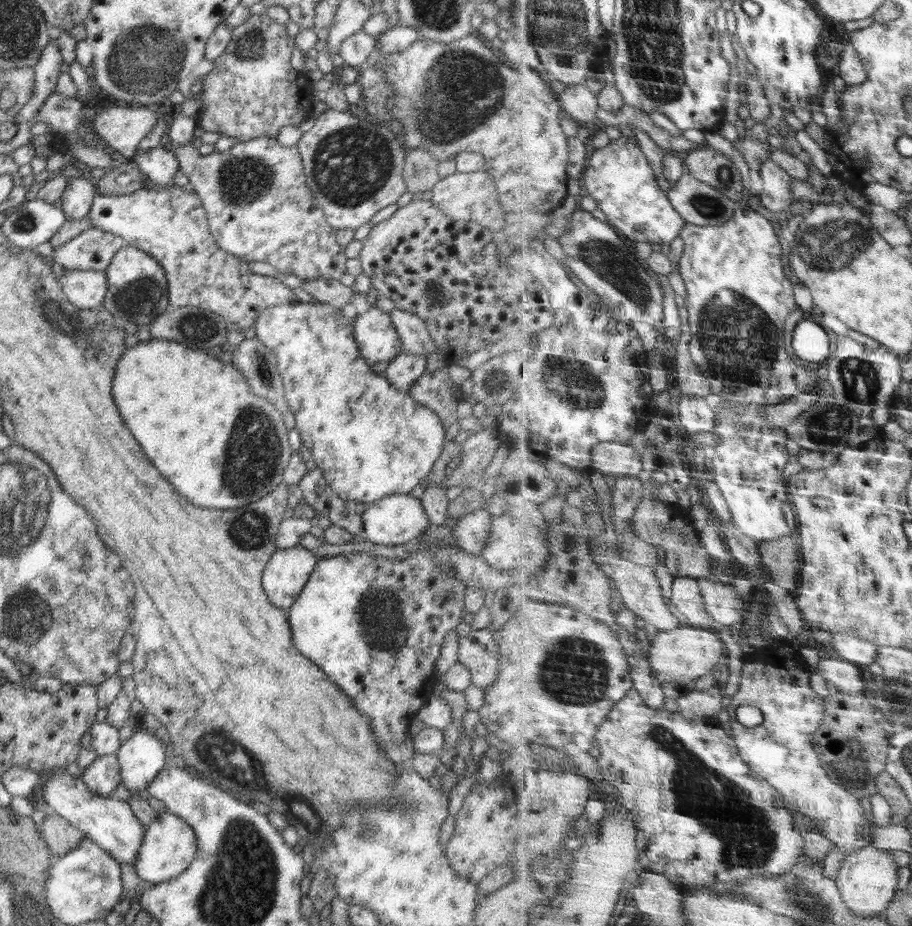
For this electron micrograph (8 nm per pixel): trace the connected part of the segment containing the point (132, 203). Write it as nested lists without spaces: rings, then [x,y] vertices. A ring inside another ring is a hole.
[[[145,184],[136,192],[123,195],[104,195],[96,192],[88,218],[92,227],[102,228],[104,232],[121,236],[128,245],[147,252],[158,261],[166,273],[170,306],[196,306],[215,312],[226,321],[230,331],[244,333],[253,326],[256,317],[265,308],[300,302],[292,302],[294,296],[290,287],[286,287],[278,278],[253,274],[248,262],[220,248],[212,236],[200,197],[194,192],[184,191],[178,185],[160,187]]]

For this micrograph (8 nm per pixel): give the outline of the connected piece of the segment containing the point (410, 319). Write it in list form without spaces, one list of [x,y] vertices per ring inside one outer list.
[[[396,308],[389,312],[389,315],[393,327],[400,337],[404,353],[426,358],[438,349],[425,322],[419,316]]]

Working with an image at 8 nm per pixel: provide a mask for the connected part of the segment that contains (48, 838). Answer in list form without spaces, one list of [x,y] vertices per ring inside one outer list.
[[[56,813],[46,815],[40,832],[53,856],[65,855],[74,850],[85,837],[78,828]]]

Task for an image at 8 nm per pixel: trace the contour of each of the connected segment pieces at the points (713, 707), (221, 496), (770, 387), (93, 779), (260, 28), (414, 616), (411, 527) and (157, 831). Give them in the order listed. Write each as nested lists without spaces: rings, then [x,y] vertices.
[[[721,686],[709,690],[692,688],[677,700],[678,711],[690,720],[712,720],[714,714],[722,712],[722,691]]]
[[[150,339],[138,341],[134,346],[124,350],[120,360],[115,366],[115,377],[112,381],[112,396],[116,400],[116,406],[120,410],[122,420],[142,446],[144,454],[152,460],[152,464],[172,482],[180,494],[184,494],[190,502],[198,504],[202,508],[211,509],[237,509],[241,506],[256,502],[266,496],[283,482],[283,472],[290,460],[292,451],[288,443],[288,429],[284,425],[284,419],[279,410],[268,400],[260,398],[251,391],[250,386],[242,373],[231,363],[223,362],[221,358],[212,357],[208,352],[196,351],[180,343],[167,340]]]
[[[739,205],[737,212],[735,213],[734,218],[730,220],[727,224],[721,225],[721,226],[712,226],[712,227],[702,227],[698,226],[696,224],[688,223],[687,227],[684,228],[684,231],[681,234],[681,238],[685,241],[685,249],[684,253],[681,257],[680,261],[680,273],[682,274],[682,277],[684,278],[684,281],[686,282],[688,297],[686,298],[686,307],[689,310],[689,330],[691,330],[692,339],[689,344],[689,349],[691,350],[693,360],[698,365],[699,370],[704,373],[705,375],[708,375],[708,377],[711,379],[711,382],[714,385],[713,392],[714,392],[714,399],[725,399],[726,401],[736,401],[737,403],[744,403],[746,406],[763,406],[763,405],[778,405],[782,404],[788,400],[790,400],[794,396],[798,396],[801,394],[804,394],[806,392],[814,392],[816,390],[816,386],[818,386],[818,374],[808,374],[808,370],[802,370],[802,366],[800,364],[796,364],[792,358],[790,358],[790,354],[788,354],[788,338],[786,338],[786,320],[788,320],[788,316],[794,312],[794,310],[798,310],[800,307],[799,304],[796,303],[796,297],[795,297],[795,286],[794,282],[788,278],[788,274],[786,274],[786,268],[784,268],[784,258],[782,258],[782,254],[786,254],[787,252],[782,252],[782,250],[787,250],[786,248],[782,248],[782,244],[780,244],[780,239],[778,238],[778,232],[776,232],[776,228],[772,226],[774,222],[770,222],[764,214],[760,214],[760,212],[755,212],[752,210],[747,210],[744,206]]]
[[[97,755],[92,764],[85,768],[81,779],[92,792],[103,797],[110,797],[121,783],[119,772],[117,755]]]
[[[266,13],[251,15],[244,24],[231,29],[232,40],[226,50],[214,61],[214,68],[200,83],[200,111],[197,116],[198,129],[216,132],[221,136],[236,138],[236,142],[254,140],[260,136],[276,139],[284,126],[298,126],[312,117],[313,84],[305,74],[296,72],[290,64],[295,39],[288,35],[286,25],[276,23]]]
[[[416,551],[404,561],[348,553],[319,559],[298,600],[286,610],[293,645],[352,699],[360,714],[371,720],[381,750],[395,766],[408,766],[414,756],[409,726],[419,708],[433,697],[433,689],[439,683],[435,662],[444,636],[462,622],[467,592],[468,586],[458,581],[456,569],[442,569],[428,553]]]
[[[396,494],[367,503],[362,513],[363,536],[374,544],[399,545],[415,539],[429,527],[428,517],[421,500],[410,494]]]
[[[168,812],[159,813],[144,832],[144,840],[135,862],[136,874],[147,884],[176,878],[194,860],[197,851],[196,841],[192,826],[188,826],[179,816]]]

